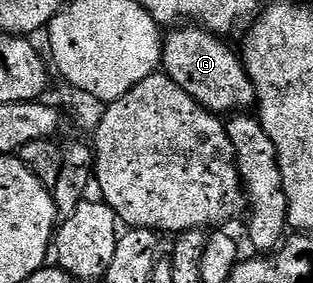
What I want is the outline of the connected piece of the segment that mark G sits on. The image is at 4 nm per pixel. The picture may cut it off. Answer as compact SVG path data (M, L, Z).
M194 24L180 25L178 28L172 29L168 34L171 35L166 35L163 38L162 69L167 77L173 80L173 84L185 88L185 92L189 92L189 96L193 100L197 100L197 104L201 104L211 113L220 116L227 116L232 112L247 112L256 105L255 89L251 83L251 78L247 74L247 69L243 67L242 57L236 51L234 54L223 43L226 41L220 35L212 34L210 30L205 30L202 26Z

